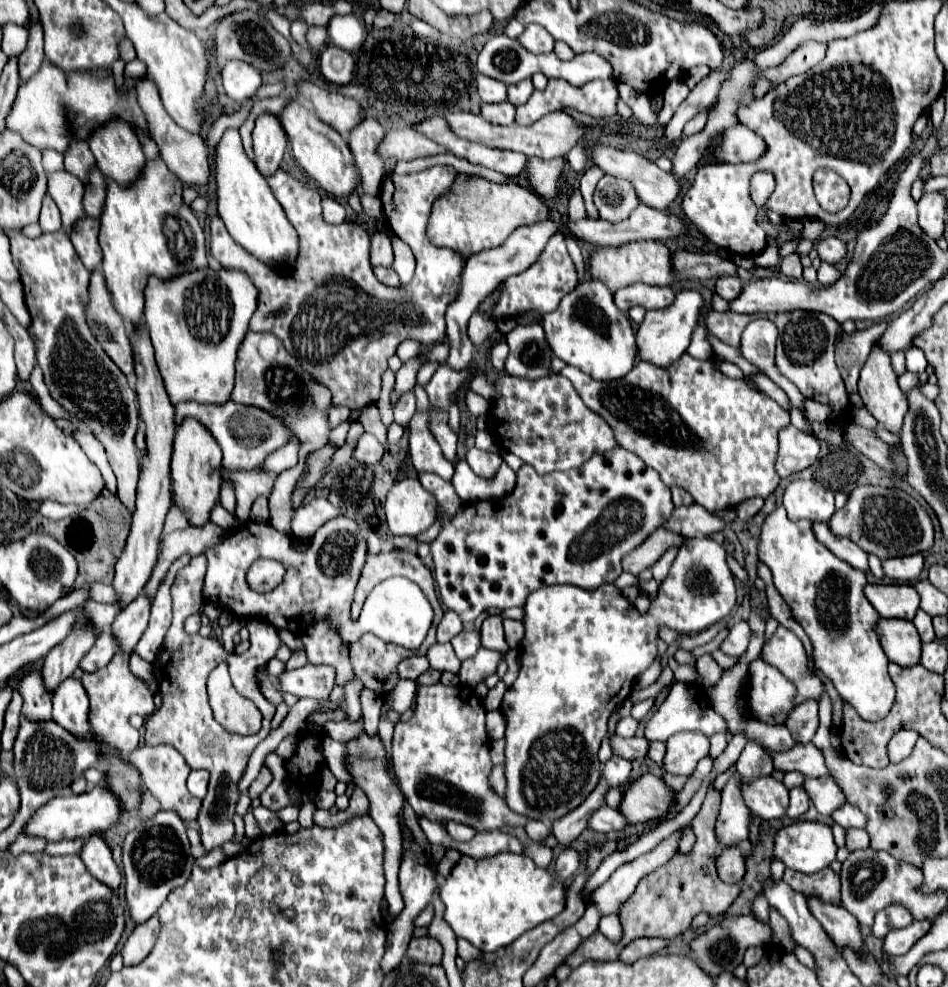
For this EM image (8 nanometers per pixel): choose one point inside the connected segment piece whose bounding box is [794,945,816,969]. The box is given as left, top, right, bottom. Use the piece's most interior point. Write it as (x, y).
(804, 956)

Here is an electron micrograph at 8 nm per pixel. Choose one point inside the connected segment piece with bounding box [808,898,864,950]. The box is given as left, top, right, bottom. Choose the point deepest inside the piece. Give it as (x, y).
(842, 927)

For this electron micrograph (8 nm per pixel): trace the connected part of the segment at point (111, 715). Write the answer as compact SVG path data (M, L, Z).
M118 652L104 670L96 670L96 674L84 674L82 684L90 698L88 720L92 726L92 736L102 744L120 750L122 754L130 754L138 746L140 734L130 726L128 718L132 714L150 716L156 708L154 694L150 692L148 684L130 670L130 654Z

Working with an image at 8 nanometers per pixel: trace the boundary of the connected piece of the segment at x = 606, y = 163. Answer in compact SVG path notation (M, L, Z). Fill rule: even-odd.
M594 146L590 150L590 160L594 162L594 166L602 168L606 174L612 174L616 178L624 178L624 180L632 182L636 192L638 192L638 196L640 196L640 200L646 206L652 206L652 208L658 208L658 210L666 210L682 190L682 178L676 178L676 174L672 174L672 172L660 170L654 162L644 160L634 150L616 150L616 148L608 148L608 146L596 148Z

